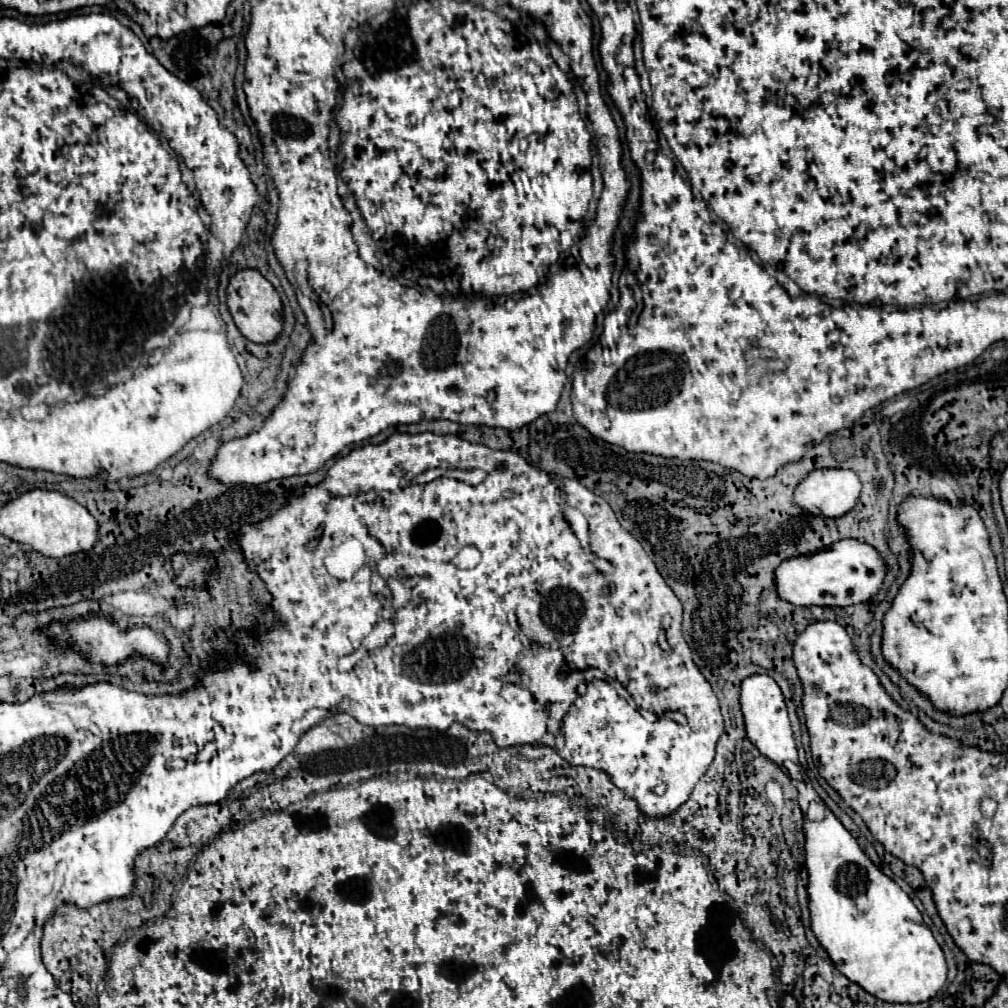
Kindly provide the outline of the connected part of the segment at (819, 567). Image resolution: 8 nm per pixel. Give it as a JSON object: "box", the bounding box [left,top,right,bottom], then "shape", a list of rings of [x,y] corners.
{"box":[775,539,887,607],"shape":[[[843,539],[829,549],[781,561],[781,565],[775,569],[775,587],[777,595],[793,605],[847,607],[871,599],[879,591],[885,571],[887,569],[881,555],[871,545]]]}

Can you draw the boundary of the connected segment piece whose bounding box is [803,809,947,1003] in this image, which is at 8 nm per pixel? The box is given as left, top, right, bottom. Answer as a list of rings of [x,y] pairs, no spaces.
[[[829,809],[821,823],[803,829],[811,931],[833,965],[849,981],[887,1003],[921,1003],[935,997],[947,979],[947,963],[915,903],[873,865]]]

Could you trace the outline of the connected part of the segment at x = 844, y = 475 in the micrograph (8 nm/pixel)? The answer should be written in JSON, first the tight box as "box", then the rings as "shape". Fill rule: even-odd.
{"box":[795,469,861,517],"shape":[[[815,469],[795,487],[795,505],[811,515],[841,517],[853,509],[861,481],[853,471]]]}

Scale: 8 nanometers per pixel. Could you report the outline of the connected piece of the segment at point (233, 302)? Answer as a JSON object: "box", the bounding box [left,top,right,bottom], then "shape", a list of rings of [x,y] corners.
{"box":[227,269,281,343],"shape":[[[241,269],[227,285],[227,307],[237,329],[253,343],[269,343],[281,333],[281,299],[273,285],[255,269]]]}

